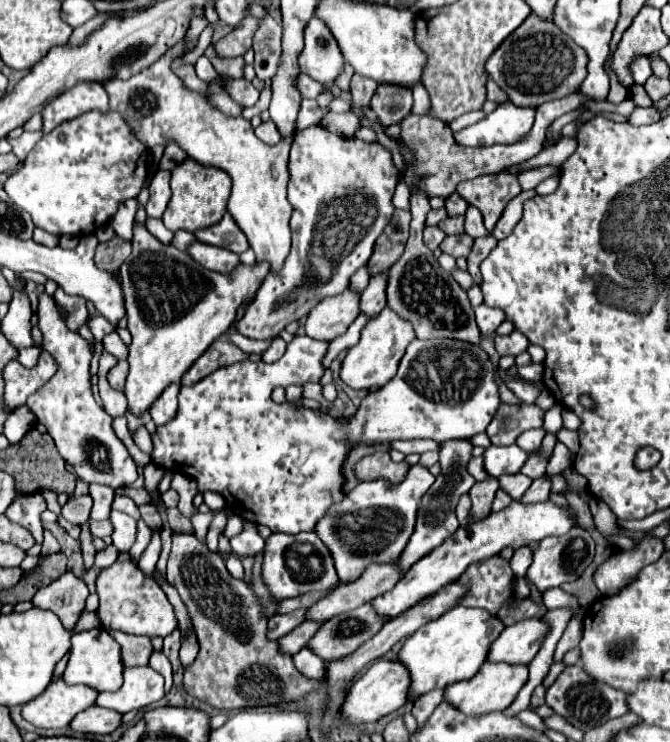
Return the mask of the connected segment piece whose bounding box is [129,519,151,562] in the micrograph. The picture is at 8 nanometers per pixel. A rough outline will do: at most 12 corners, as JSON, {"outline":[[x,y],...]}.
{"outline":[[140,519],[129,554],[135,562],[151,540],[151,529]]}

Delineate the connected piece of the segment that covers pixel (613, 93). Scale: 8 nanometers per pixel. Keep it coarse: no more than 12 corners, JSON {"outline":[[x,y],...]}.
{"outline":[[605,60],[605,72],[610,78],[607,101],[619,104],[627,98],[628,89],[618,82],[611,69]]}

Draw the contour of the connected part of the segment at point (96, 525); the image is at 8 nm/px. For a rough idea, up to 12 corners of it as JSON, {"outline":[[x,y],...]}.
{"outline":[[89,520],[89,530],[103,536],[111,536],[113,526],[109,520]]}

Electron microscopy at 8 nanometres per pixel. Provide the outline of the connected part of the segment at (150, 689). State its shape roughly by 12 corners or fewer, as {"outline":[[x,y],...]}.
{"outline":[[151,666],[125,668],[119,692],[101,692],[97,706],[125,714],[165,696]]}

